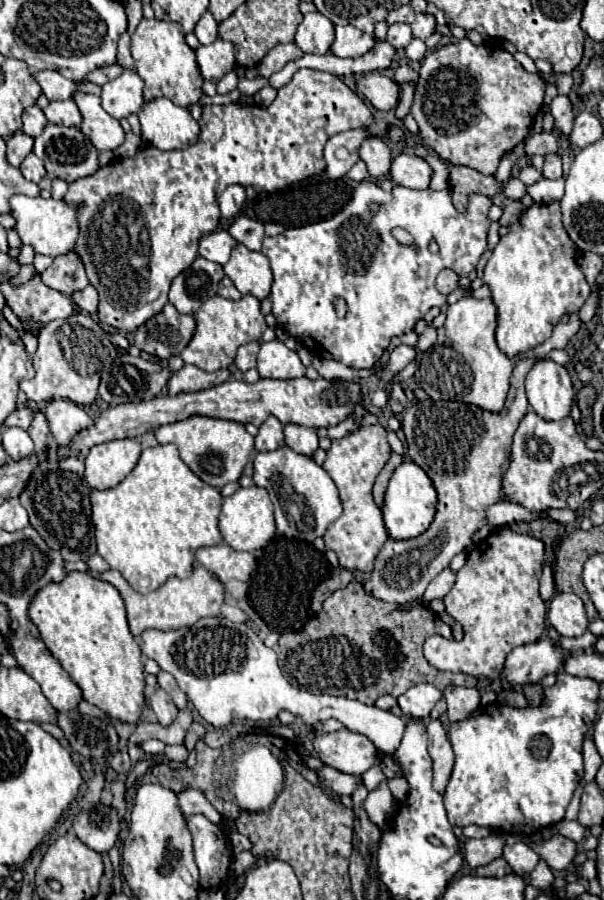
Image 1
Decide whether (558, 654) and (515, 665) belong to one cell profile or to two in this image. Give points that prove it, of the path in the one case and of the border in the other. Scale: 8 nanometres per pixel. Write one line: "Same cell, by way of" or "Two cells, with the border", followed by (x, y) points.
Same cell, by way of (517, 662)

